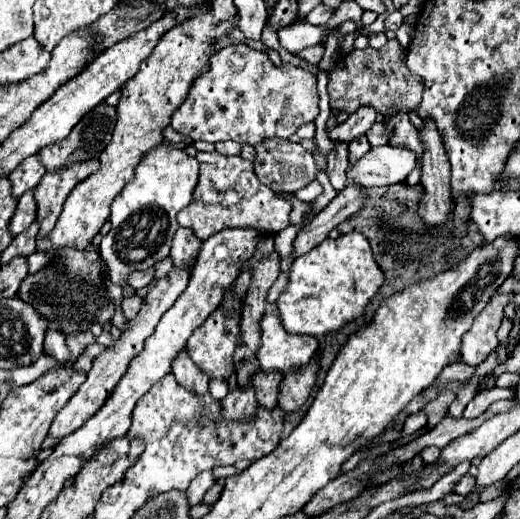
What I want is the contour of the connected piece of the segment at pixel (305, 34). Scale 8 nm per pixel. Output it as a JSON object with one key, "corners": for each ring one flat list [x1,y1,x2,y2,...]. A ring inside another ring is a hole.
{"corners":[[297,21,287,29,279,31,279,43,291,53,299,53,305,47,319,43,327,33,327,25,311,25,307,21]]}

